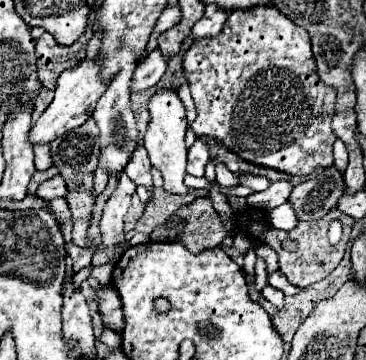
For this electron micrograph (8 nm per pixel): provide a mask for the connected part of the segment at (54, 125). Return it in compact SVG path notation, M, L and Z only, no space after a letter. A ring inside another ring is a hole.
M84 59L80 61L76 67L66 69L60 77L58 77L58 85L56 85L56 95L54 101L50 103L50 107L40 115L40 119L34 123L32 131L30 131L30 141L34 145L38 143L50 143L56 137L80 127L96 109L96 101L102 97L102 93L108 89L108 81L100 79L100 59Z

